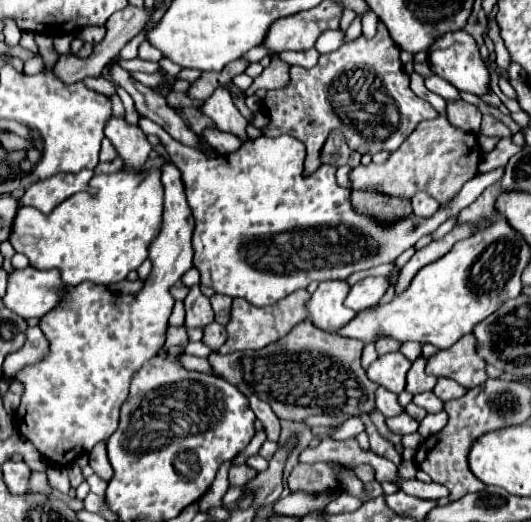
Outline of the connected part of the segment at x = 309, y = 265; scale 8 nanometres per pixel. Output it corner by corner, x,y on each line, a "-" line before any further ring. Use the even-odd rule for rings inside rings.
140,118
138,124
140,124
140,128
144,128
146,134
156,134
156,136
162,140
162,144
164,144
166,152
170,154
172,162
174,162
176,168
182,172
182,182
184,182
184,188
186,188
186,198
188,198
188,204
190,204
192,214
194,214
194,220
196,220
192,246
194,246
194,266
200,270
202,284
204,284
204,286
212,286
218,294
226,294
226,296
232,296
232,298
238,298
238,296
240,296
240,298
246,298
246,300
248,300
250,304
254,304
254,306
268,306
268,304
274,304
274,302
286,298
288,294
292,294
294,290
306,288
306,286
308,286
310,282
314,282
314,280
316,280
316,282
334,280
334,278
346,280
346,278
348,278
350,274
354,274
354,272
360,272
360,270
368,270
368,268
374,268
374,266
380,266
380,264
390,264
390,262
394,262
402,252
406,252
408,248
412,248
422,236
432,234
442,222
446,222
446,220
452,218
452,216
458,216
458,212
460,212
462,208
470,206
488,186
500,182
502,176
504,176
504,168
496,168
496,170
492,170
492,172
478,174
478,176
474,176
472,180
468,180
468,182
458,190
458,194
456,194
452,200
448,200
446,204
442,204
442,206
438,208
436,214
432,214
432,216
428,216
428,218
410,214
410,216
406,216
406,218
398,218
398,220
392,220
392,222
382,224
382,222
378,222
378,220
376,220
374,216
370,216
370,214
360,214
360,212
356,212
356,208
354,208
352,202
350,202
350,190
340,188
340,186
336,184
336,166
324,164
320,170
316,170
316,174
304,178
302,172
304,172
306,148
304,148
304,144
302,144
300,140
296,140
296,138
292,138
292,136
288,136
288,134
278,136
278,138
264,138
264,136
260,136
260,138
256,138
256,140
248,140
248,142
246,142
238,152
234,152
234,154
216,156
216,158
206,158
198,148
190,148
190,146
184,146
184,144
172,140
172,136
168,136
168,132
164,132
164,128
160,128
156,122
152,122
152,120
148,120
148,118

